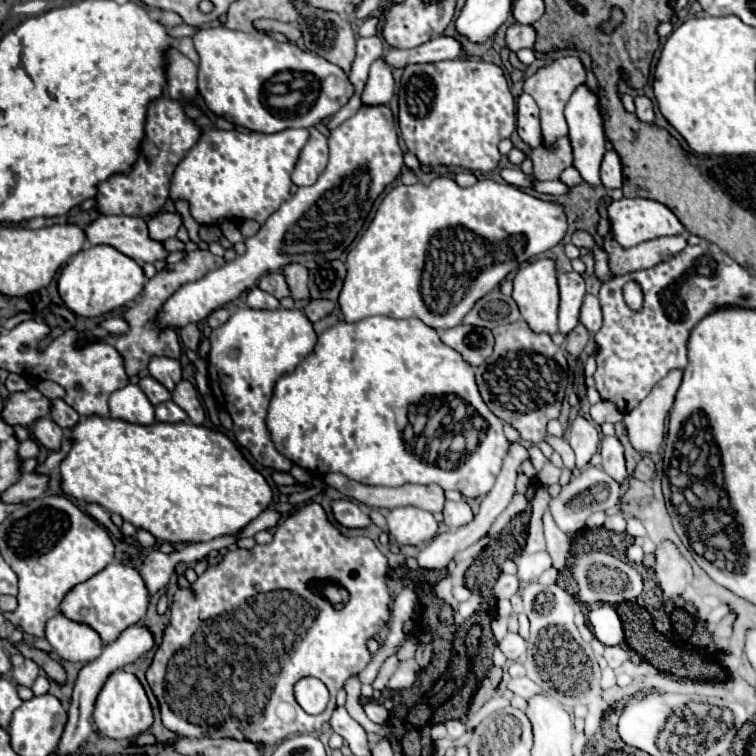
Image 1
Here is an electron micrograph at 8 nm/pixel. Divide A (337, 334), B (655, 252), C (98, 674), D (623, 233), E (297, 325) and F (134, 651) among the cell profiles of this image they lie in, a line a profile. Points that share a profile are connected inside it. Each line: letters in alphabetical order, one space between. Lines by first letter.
A
B
C F
D
E

